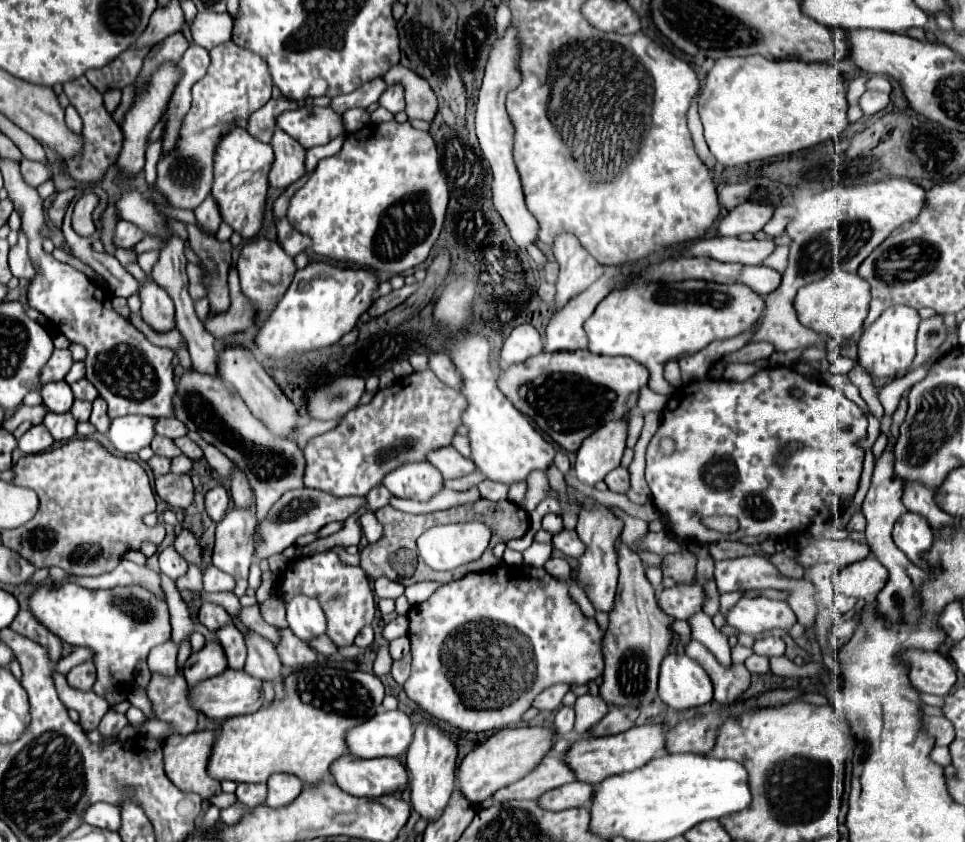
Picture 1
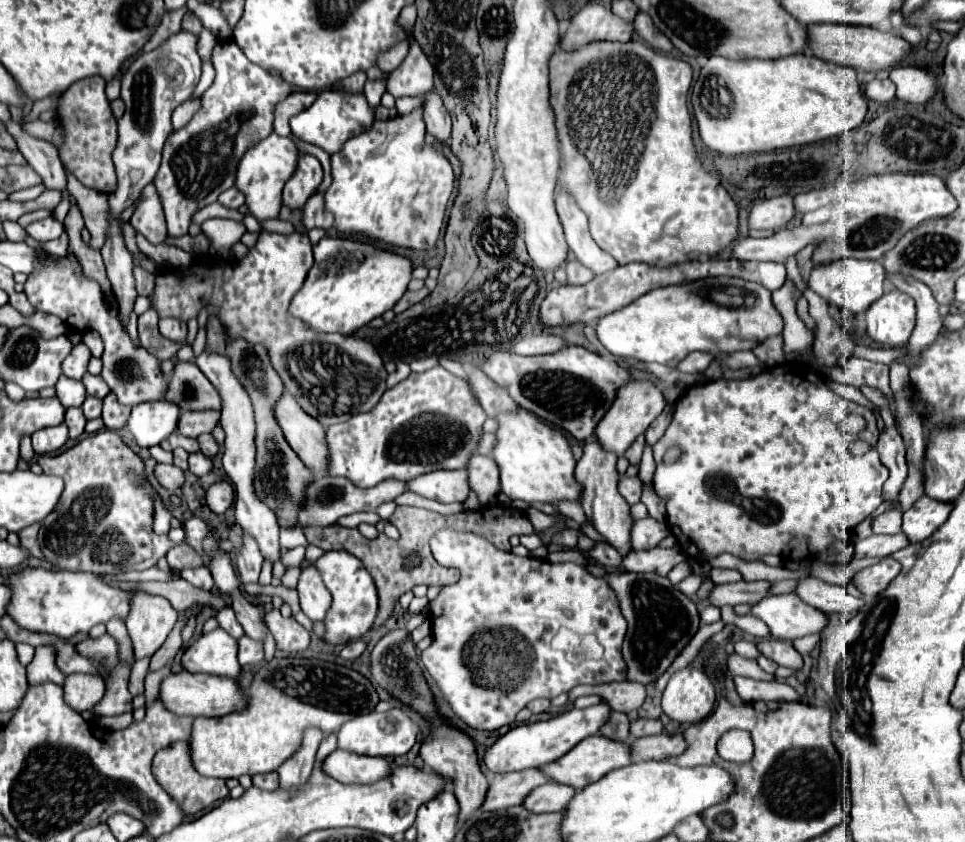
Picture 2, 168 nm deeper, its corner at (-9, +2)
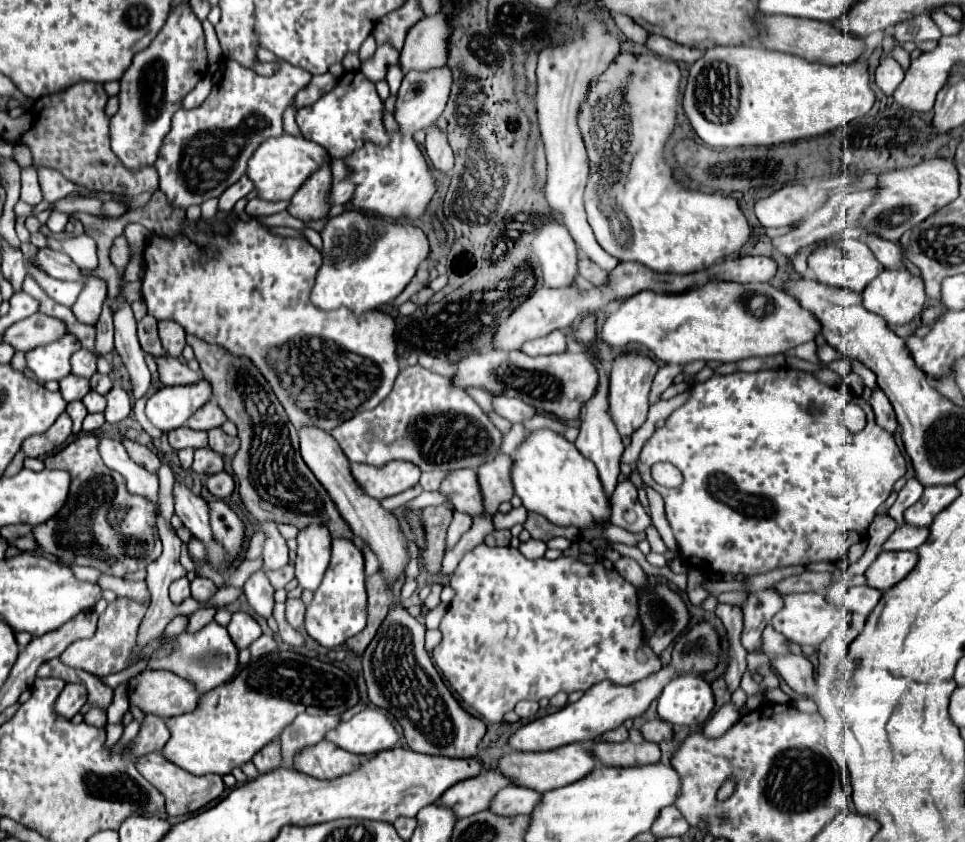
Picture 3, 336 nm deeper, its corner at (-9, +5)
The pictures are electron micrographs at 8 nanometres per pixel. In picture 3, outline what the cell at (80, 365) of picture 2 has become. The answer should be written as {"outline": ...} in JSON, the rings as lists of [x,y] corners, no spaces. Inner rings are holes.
{"outline":[[[79,349],[77,353],[73,353],[71,357],[71,373],[79,375],[79,377],[91,377],[97,369],[95,369],[95,353],[87,351],[87,349]]]}

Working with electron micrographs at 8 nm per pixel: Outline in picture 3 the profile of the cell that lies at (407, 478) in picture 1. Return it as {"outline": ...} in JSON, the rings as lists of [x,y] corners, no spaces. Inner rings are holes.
{"outline":[[[457,469],[457,471],[451,471],[443,479],[439,491],[455,505],[457,511],[469,513],[473,517],[483,513],[481,491],[479,491],[475,469]]]}

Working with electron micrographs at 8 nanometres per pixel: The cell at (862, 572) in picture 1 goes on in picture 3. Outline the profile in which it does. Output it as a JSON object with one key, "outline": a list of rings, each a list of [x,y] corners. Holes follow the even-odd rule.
{"outline":[[[881,551],[879,557],[865,571],[867,585],[873,589],[887,591],[899,583],[917,563],[915,551]]]}

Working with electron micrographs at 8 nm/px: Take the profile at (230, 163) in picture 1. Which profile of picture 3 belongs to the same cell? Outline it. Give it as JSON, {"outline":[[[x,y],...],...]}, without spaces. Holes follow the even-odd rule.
{"outline":[[[283,133],[281,137],[273,137],[263,141],[263,145],[253,153],[247,163],[247,177],[253,181],[257,197],[265,201],[289,201],[293,193],[303,185],[309,173],[317,171],[325,163],[327,151],[303,137],[291,137]]]}

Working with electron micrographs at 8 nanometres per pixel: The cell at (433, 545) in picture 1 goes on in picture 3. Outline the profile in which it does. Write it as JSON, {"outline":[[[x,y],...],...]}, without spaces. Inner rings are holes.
{"outline":[[[485,543],[477,545],[475,549],[471,549],[469,553],[463,555],[461,563],[457,565],[453,579],[449,581],[449,585],[455,591],[455,597],[445,613],[445,617],[441,619],[439,631],[443,635],[441,643],[433,649],[433,661],[435,667],[443,673],[443,677],[447,679],[447,683],[451,685],[451,689],[469,705],[473,707],[485,721],[491,723],[501,723],[503,715],[507,711],[513,711],[515,705],[523,699],[533,699],[539,701],[543,697],[553,697],[559,691],[587,691],[589,687],[601,683],[601,681],[611,681],[615,685],[633,685],[637,681],[647,679],[649,675],[657,673],[661,669],[661,661],[659,657],[653,655],[651,649],[647,649],[641,641],[641,625],[637,621],[637,589],[625,581],[617,571],[607,571],[601,563],[593,563],[593,565],[585,565],[575,557],[559,557],[555,561],[549,559],[527,559],[519,553],[519,549],[513,547],[487,547]]]}

